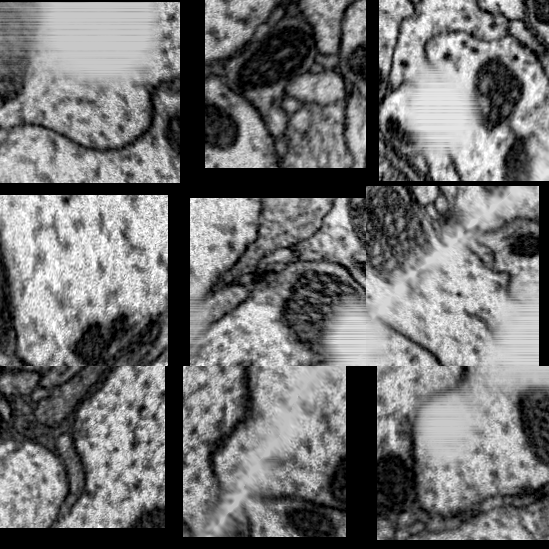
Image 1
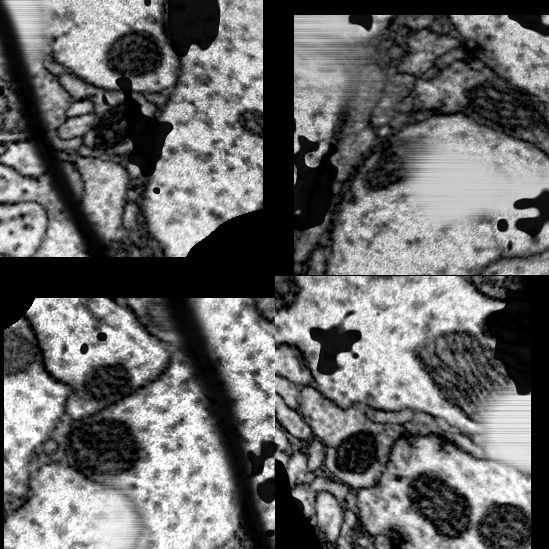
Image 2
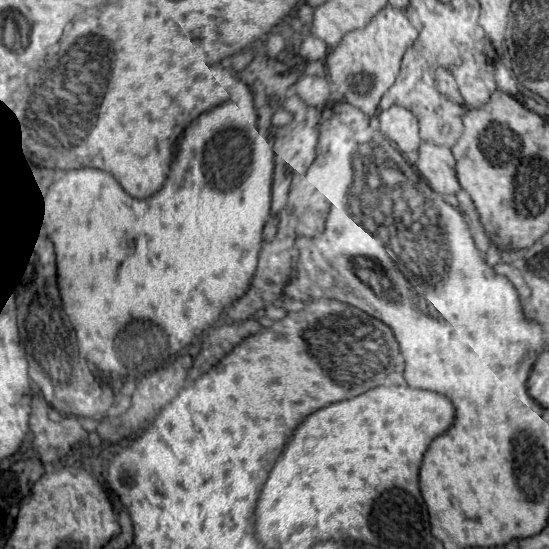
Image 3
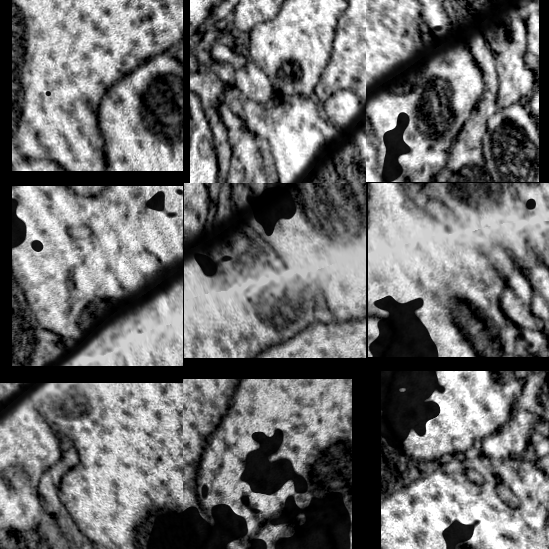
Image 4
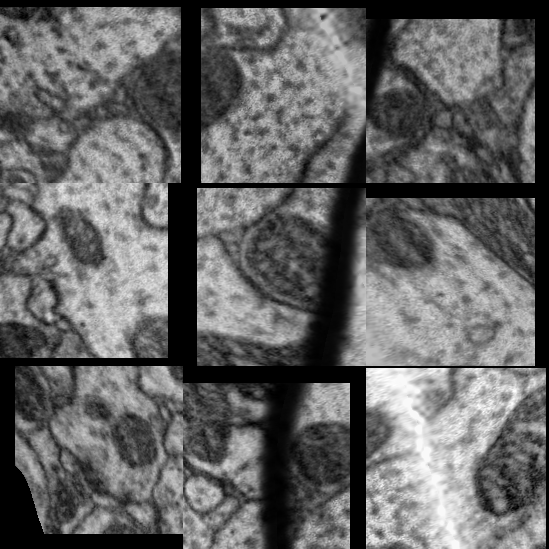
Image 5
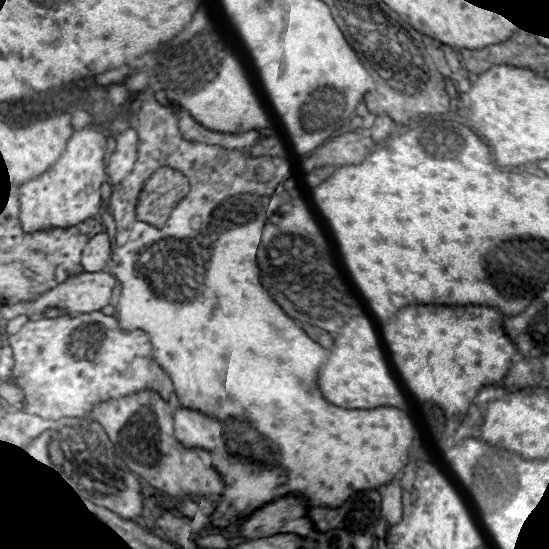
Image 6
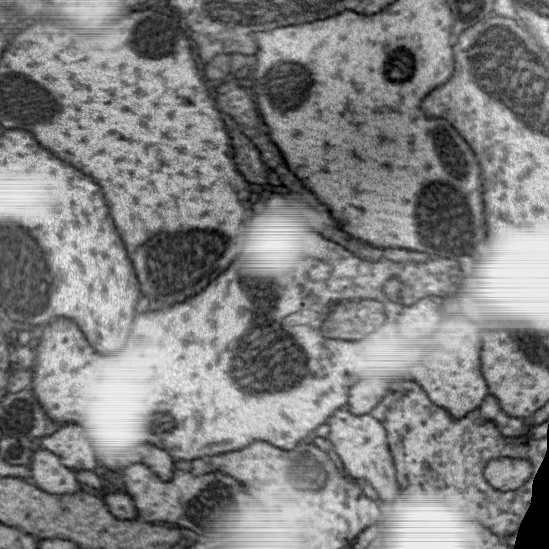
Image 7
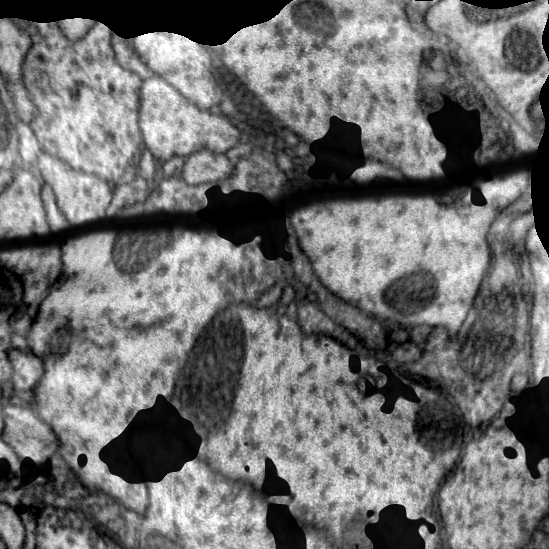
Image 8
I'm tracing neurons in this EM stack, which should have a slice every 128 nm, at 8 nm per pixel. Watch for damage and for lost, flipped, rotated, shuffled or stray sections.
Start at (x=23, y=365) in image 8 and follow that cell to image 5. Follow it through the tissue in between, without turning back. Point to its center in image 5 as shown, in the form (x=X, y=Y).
(x=42, y=299)

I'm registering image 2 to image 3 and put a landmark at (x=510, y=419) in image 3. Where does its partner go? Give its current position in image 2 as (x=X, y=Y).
(x=334, y=309)

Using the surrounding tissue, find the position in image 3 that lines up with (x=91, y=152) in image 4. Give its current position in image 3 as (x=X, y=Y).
(x=142, y=171)

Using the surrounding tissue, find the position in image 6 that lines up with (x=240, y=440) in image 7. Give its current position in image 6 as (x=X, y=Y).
(x=158, y=342)

